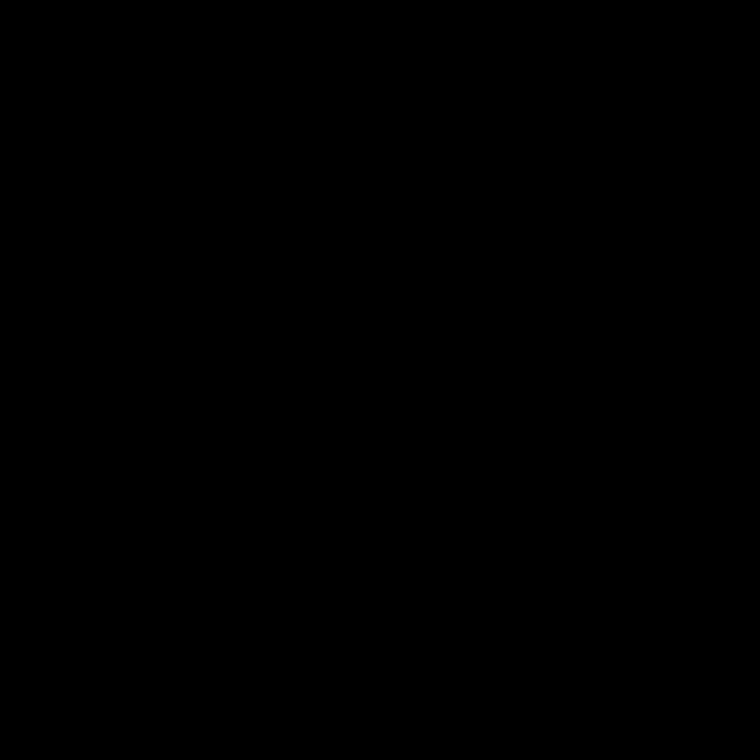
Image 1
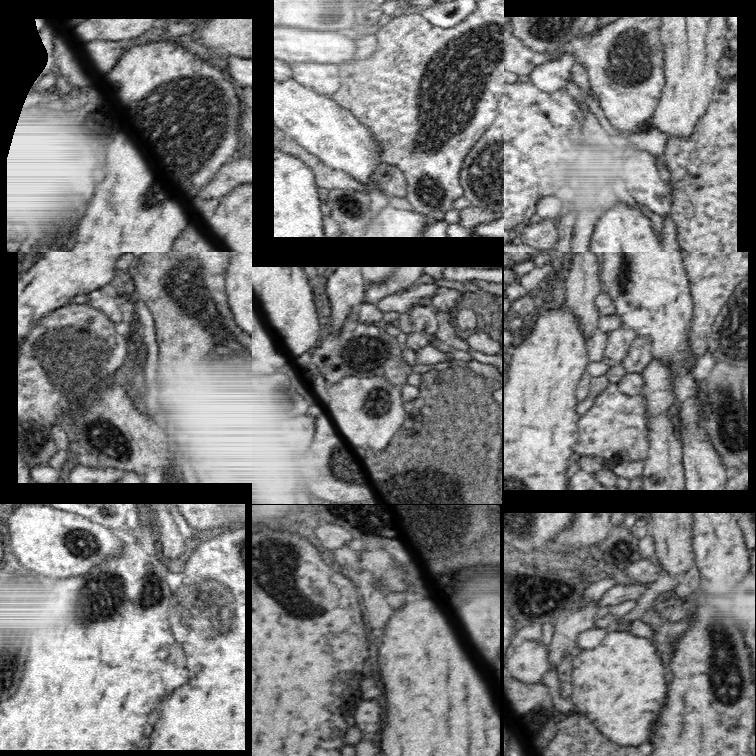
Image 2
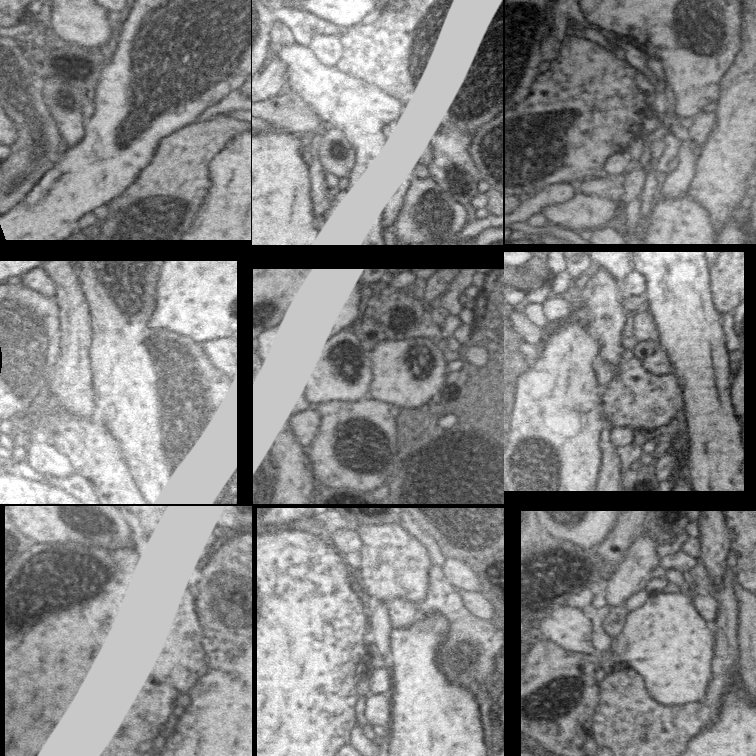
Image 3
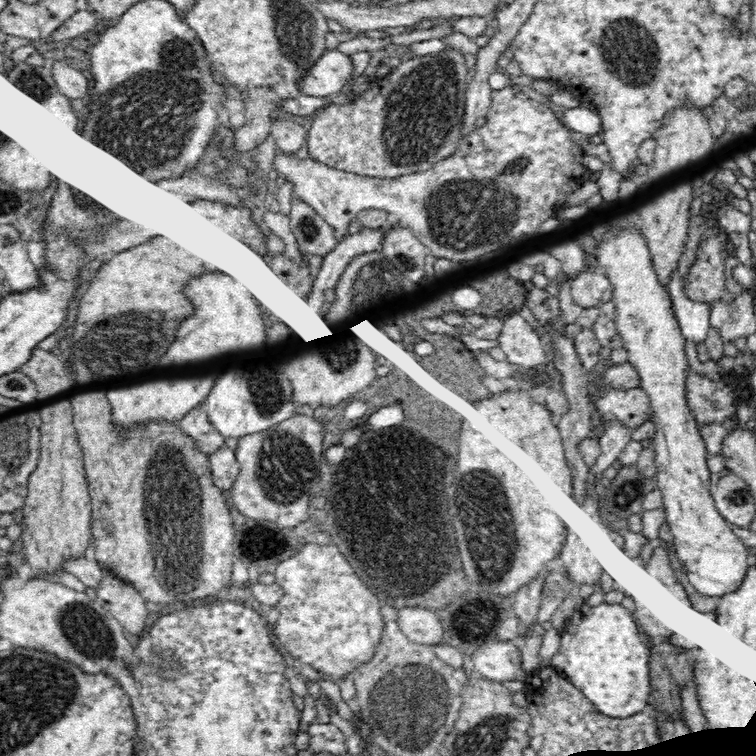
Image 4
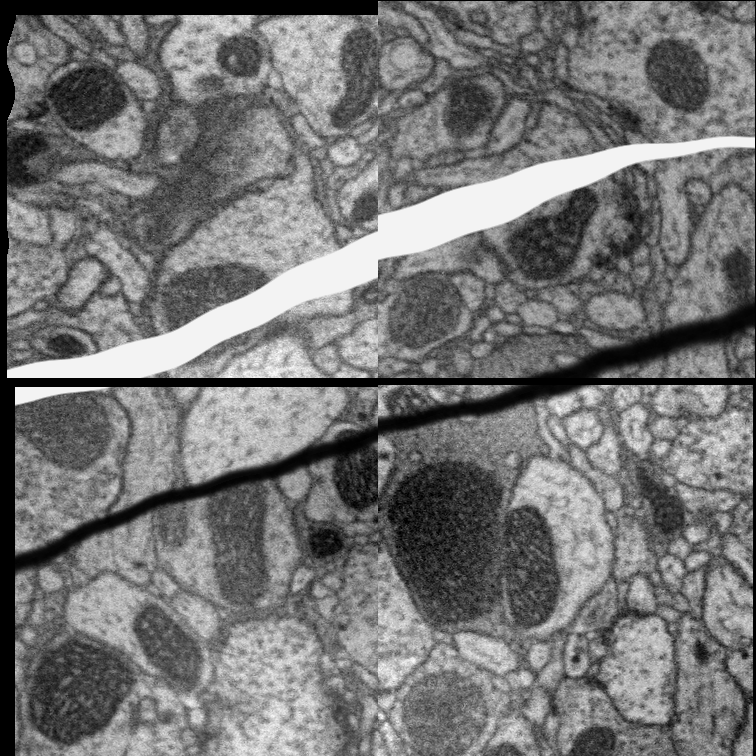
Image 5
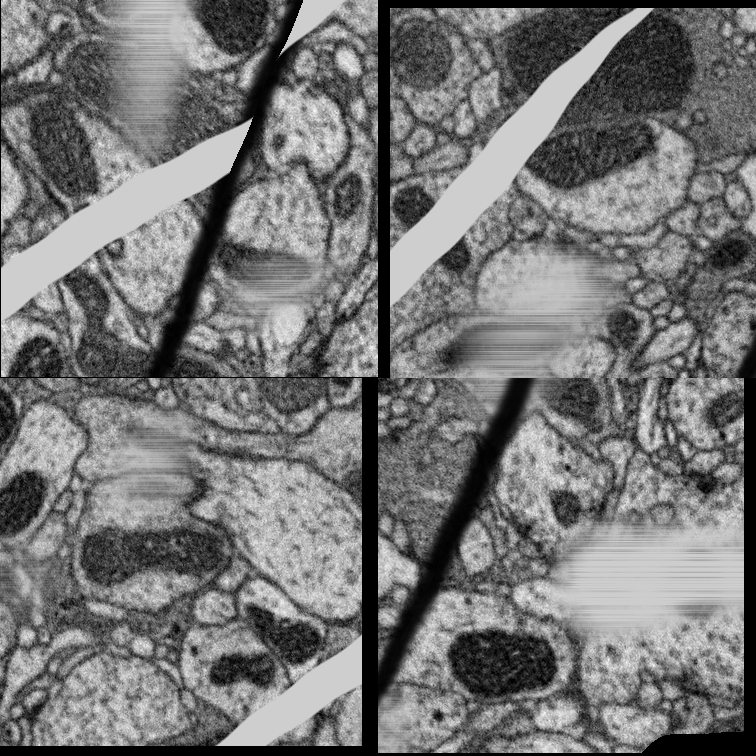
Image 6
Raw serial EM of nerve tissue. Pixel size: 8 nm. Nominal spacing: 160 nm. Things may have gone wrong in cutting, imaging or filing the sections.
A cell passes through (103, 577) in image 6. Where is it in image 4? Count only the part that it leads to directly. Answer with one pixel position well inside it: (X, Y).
(156, 516)

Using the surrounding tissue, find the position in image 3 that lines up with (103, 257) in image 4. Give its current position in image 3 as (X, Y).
(160, 131)

